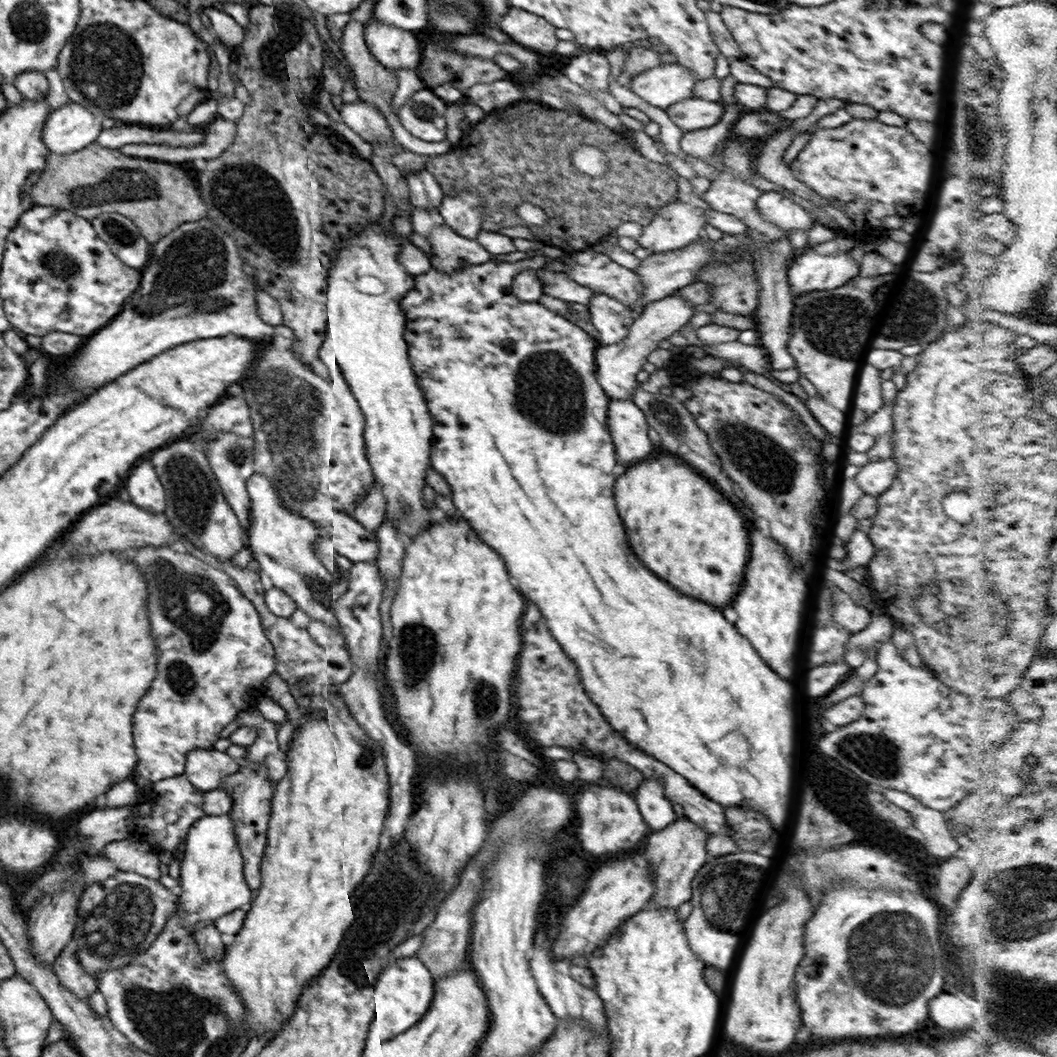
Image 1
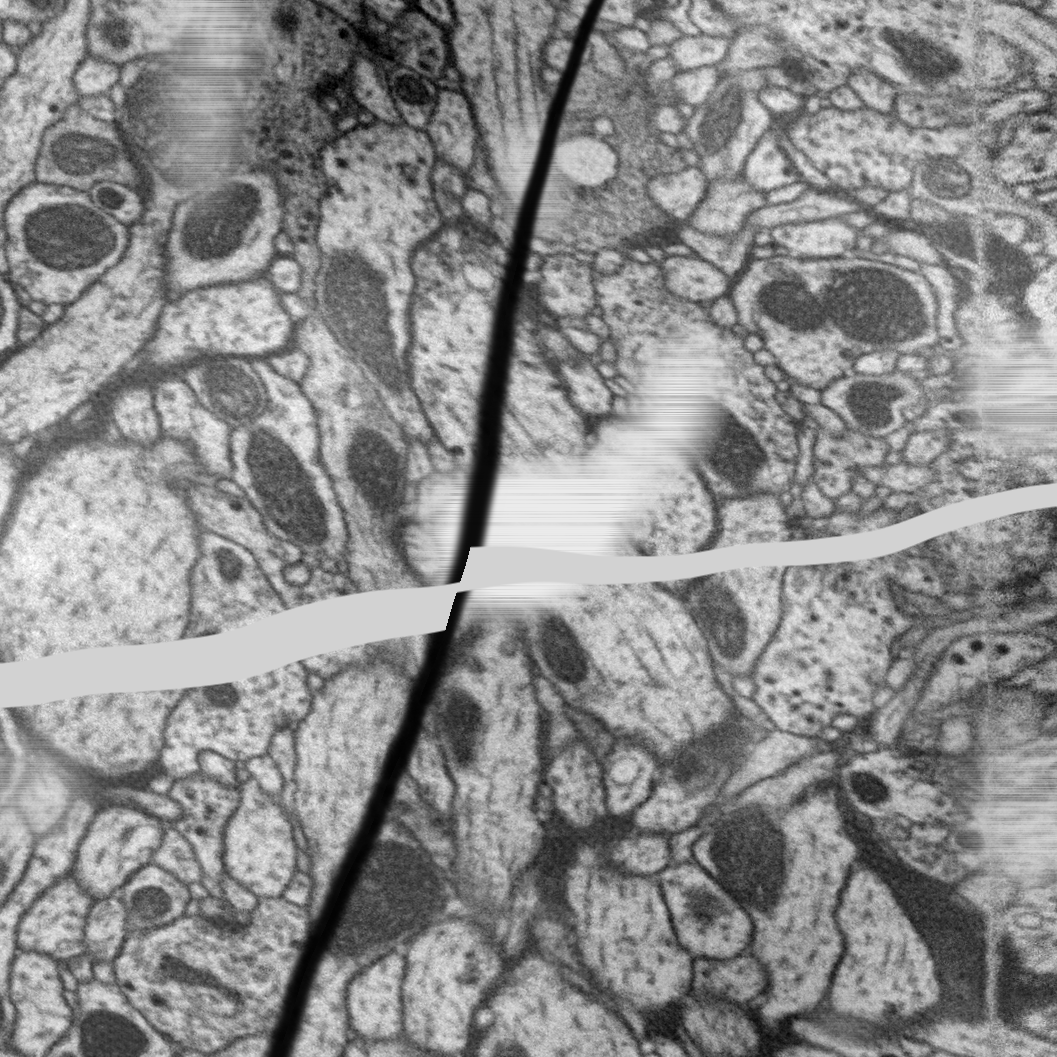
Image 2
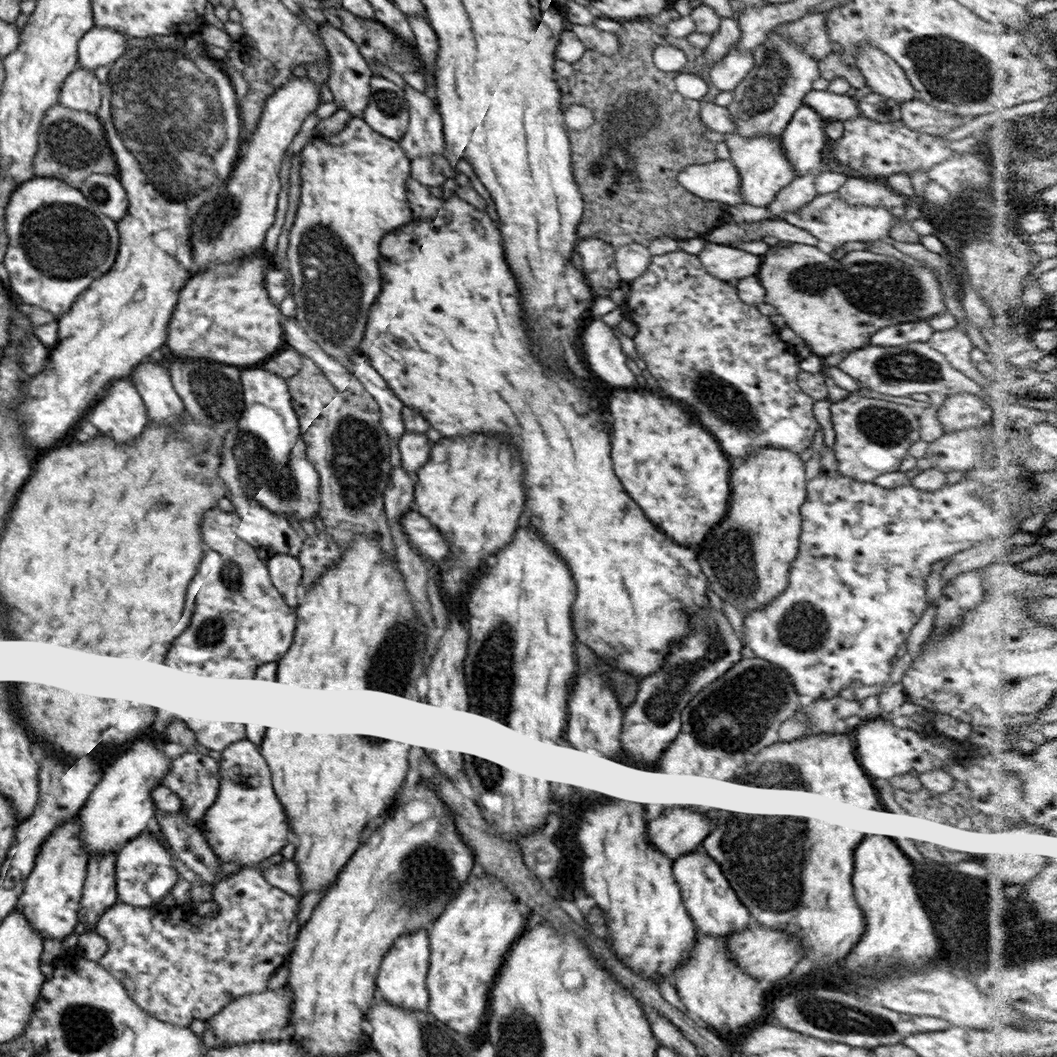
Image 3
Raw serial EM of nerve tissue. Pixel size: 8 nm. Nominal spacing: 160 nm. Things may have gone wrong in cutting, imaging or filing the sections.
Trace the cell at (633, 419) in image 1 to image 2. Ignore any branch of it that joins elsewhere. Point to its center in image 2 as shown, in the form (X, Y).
(590, 394)

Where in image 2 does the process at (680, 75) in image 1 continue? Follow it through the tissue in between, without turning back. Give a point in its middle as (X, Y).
(689, 52)

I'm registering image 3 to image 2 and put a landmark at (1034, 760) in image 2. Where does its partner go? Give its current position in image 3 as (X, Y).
(1043, 720)

